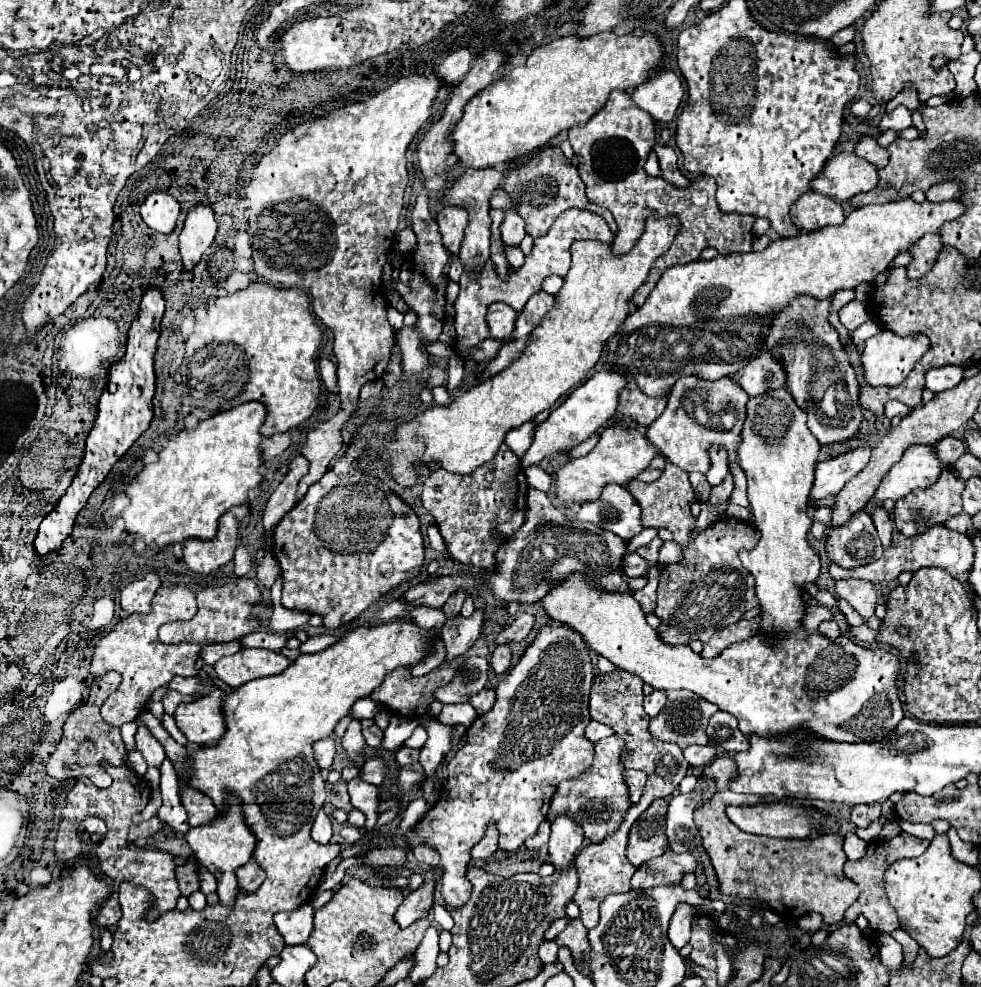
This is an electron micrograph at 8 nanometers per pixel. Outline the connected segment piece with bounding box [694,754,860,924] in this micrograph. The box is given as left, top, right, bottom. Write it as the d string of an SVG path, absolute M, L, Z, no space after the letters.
M716 756L714 762L704 766L700 782L714 782L714 796L696 808L694 822L702 834L702 846L710 854L712 866L718 874L722 892L736 898L764 900L768 906L790 920L798 920L808 912L822 914L826 924L838 924L844 920L844 912L856 902L860 890L852 880L844 876L844 838L840 834L816 834L806 840L774 840L756 834L742 832L726 818L726 804L748 806L766 802L764 798L734 794L728 790L728 782L734 778L734 760L730 756Z

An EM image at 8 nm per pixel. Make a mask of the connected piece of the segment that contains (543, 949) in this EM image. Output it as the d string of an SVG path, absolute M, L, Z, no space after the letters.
M546 940L546 942L540 946L540 950L538 950L540 960L542 960L544 964L556 962L556 958L558 958L558 950L560 950L560 946L558 946L554 940Z

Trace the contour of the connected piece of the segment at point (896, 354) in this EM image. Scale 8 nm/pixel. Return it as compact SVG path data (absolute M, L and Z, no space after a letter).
M882 330L874 338L868 338L862 350L864 376L870 386L900 386L904 378L914 370L914 364L930 350L930 338L926 334L898 336L890 330Z

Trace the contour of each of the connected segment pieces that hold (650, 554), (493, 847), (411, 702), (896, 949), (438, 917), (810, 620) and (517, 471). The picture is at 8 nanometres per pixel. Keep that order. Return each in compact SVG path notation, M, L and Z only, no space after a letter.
M654 538L650 544L646 544L646 546L640 546L636 552L642 556L642 558L646 558L648 562L650 562L650 566L654 566L656 564L656 560L658 560L658 550L660 550L660 546L664 544L664 540L662 538Z
M488 830L486 836L472 848L472 860L486 859L498 850L498 832Z
M478 638L478 640L474 642L474 646L472 646L472 648L470 648L462 658L456 658L456 660L454 660L454 662L450 662L450 664L442 664L440 668L432 670L432 672L430 672L430 674L426 674L426 676L412 678L408 668L398 668L398 670L390 672L390 674L386 676L384 684L382 684L382 686L376 690L376 694L374 694L374 696L370 696L370 698L372 698L372 700L376 700L378 704L382 704L384 708L390 708L392 712L396 712L396 714L400 714L400 716L420 718L422 714L426 714L426 712L428 712L430 704L434 702L434 692L436 692L436 688L438 688L438 686L446 686L446 684L454 678L456 670L464 664L464 660L466 660L466 658L470 658L470 656L482 656L482 658L488 658L488 654L490 654L490 652L488 652L486 640L484 640L484 638Z
M876 934L874 940L878 944L882 964L890 970L896 970L902 964L902 946L890 934Z
M434 904L434 906L432 906L432 916L434 916L434 924L436 924L440 930L452 930L454 920L452 920L452 914L450 914L444 906Z
M808 604L804 624L808 626L808 630L818 630L818 624L820 624L822 620L830 620L830 618L832 618L832 612L830 612L826 606Z
M502 444L498 454L470 476L452 474L444 468L432 470L424 482L422 504L434 516L450 558L478 568L488 568L494 564L498 546L524 524L526 492L528 484L520 458Z

